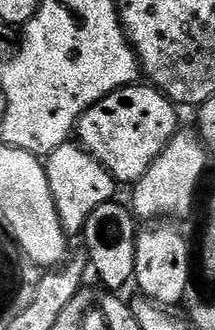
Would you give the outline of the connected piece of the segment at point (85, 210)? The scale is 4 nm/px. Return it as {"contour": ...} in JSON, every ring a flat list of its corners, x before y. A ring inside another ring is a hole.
{"contour":[[69,139,62,147,47,154,44,170,50,183,50,195,54,195,54,207,60,216,64,232,69,235,83,234,93,211,117,196,118,182,112,172,75,140]]}

